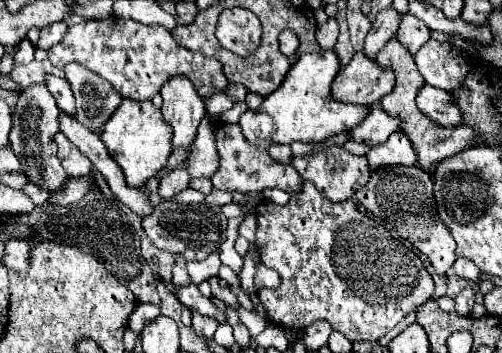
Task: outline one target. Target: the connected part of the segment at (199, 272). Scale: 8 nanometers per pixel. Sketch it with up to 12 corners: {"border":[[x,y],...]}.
{"border":[[218,252],[202,262],[188,262],[194,284],[218,276],[222,262]]}

